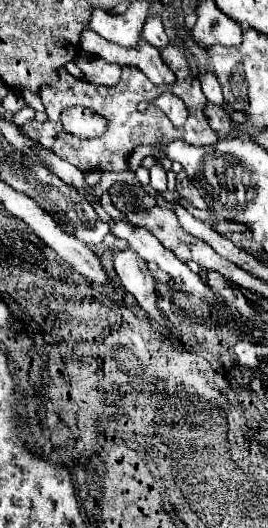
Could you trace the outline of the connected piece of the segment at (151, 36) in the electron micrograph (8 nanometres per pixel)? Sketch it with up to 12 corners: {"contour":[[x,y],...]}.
{"contour":[[149,16],[141,36],[155,48],[171,44],[161,18]]}

